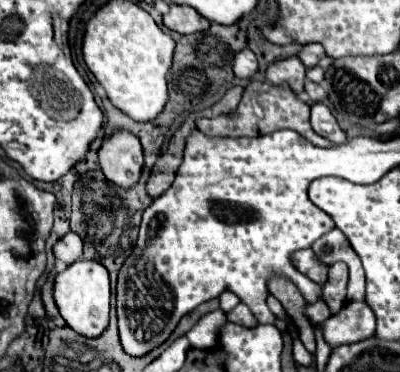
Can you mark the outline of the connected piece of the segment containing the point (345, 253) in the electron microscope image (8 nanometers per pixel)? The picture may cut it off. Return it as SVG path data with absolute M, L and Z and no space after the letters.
M333 228L331 232L323 234L319 240L315 240L311 244L311 250L315 252L315 256L325 266L331 266L333 262L345 262L349 266L351 280L355 284L361 284L363 282L363 300L365 300L365 274L363 274L361 260L355 256L353 248L349 246L349 242L347 242L345 234L341 234L341 230Z

